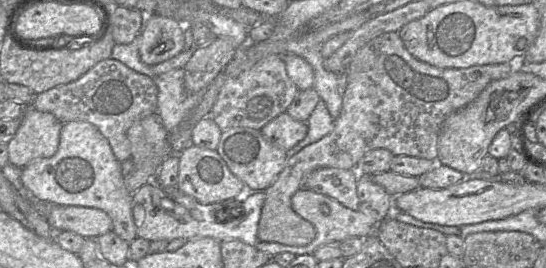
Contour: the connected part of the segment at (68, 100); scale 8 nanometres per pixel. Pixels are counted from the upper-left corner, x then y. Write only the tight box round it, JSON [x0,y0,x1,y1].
[28,58,157,162]

